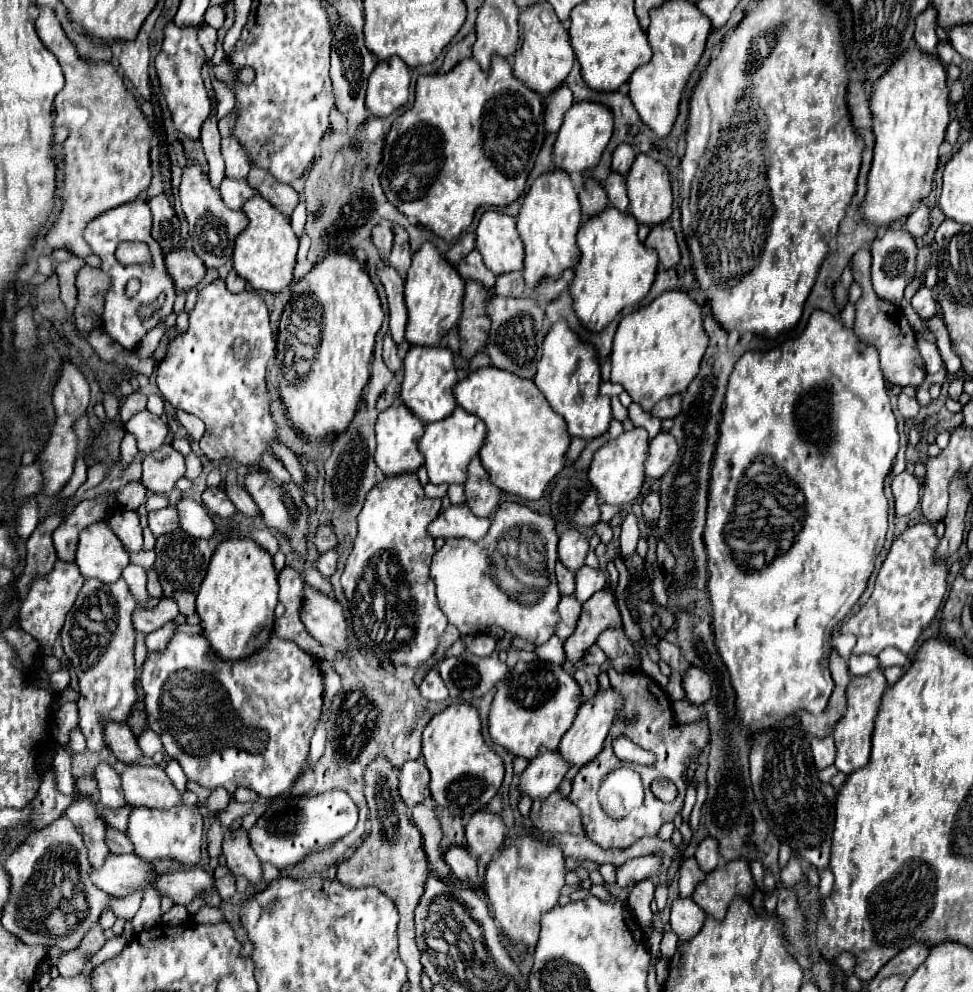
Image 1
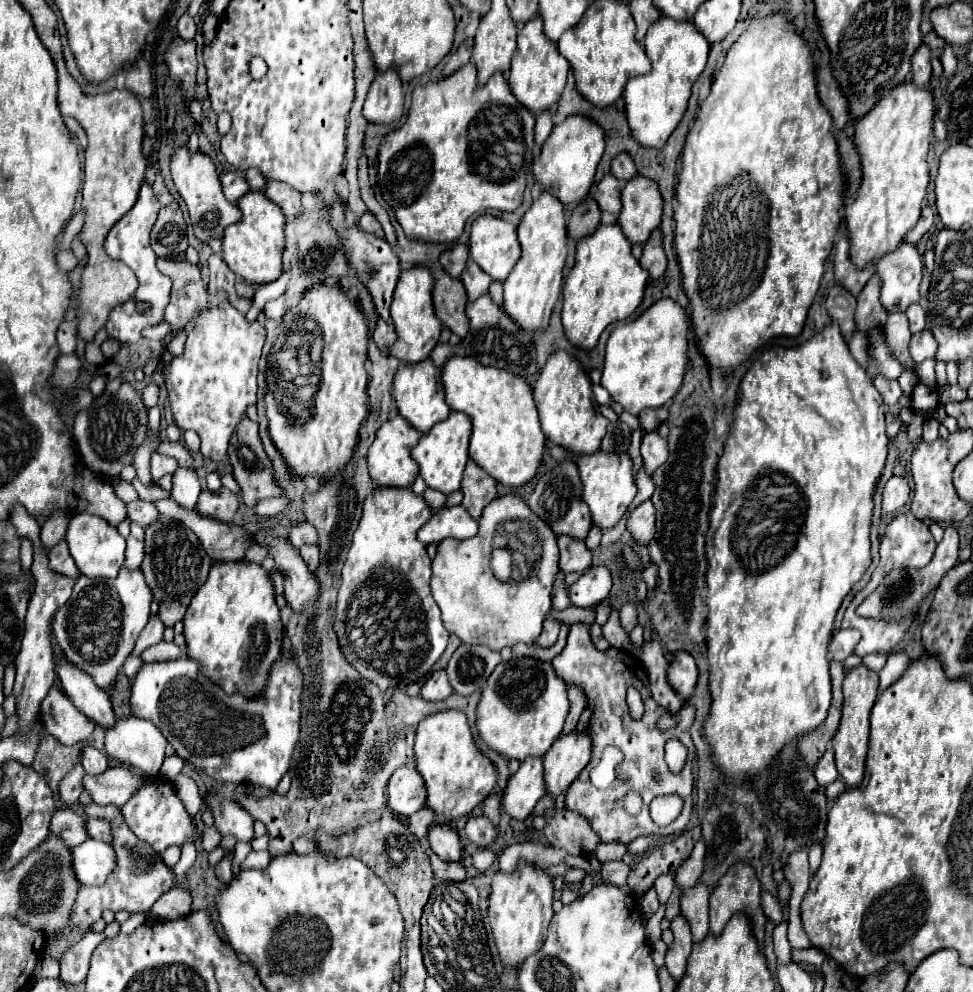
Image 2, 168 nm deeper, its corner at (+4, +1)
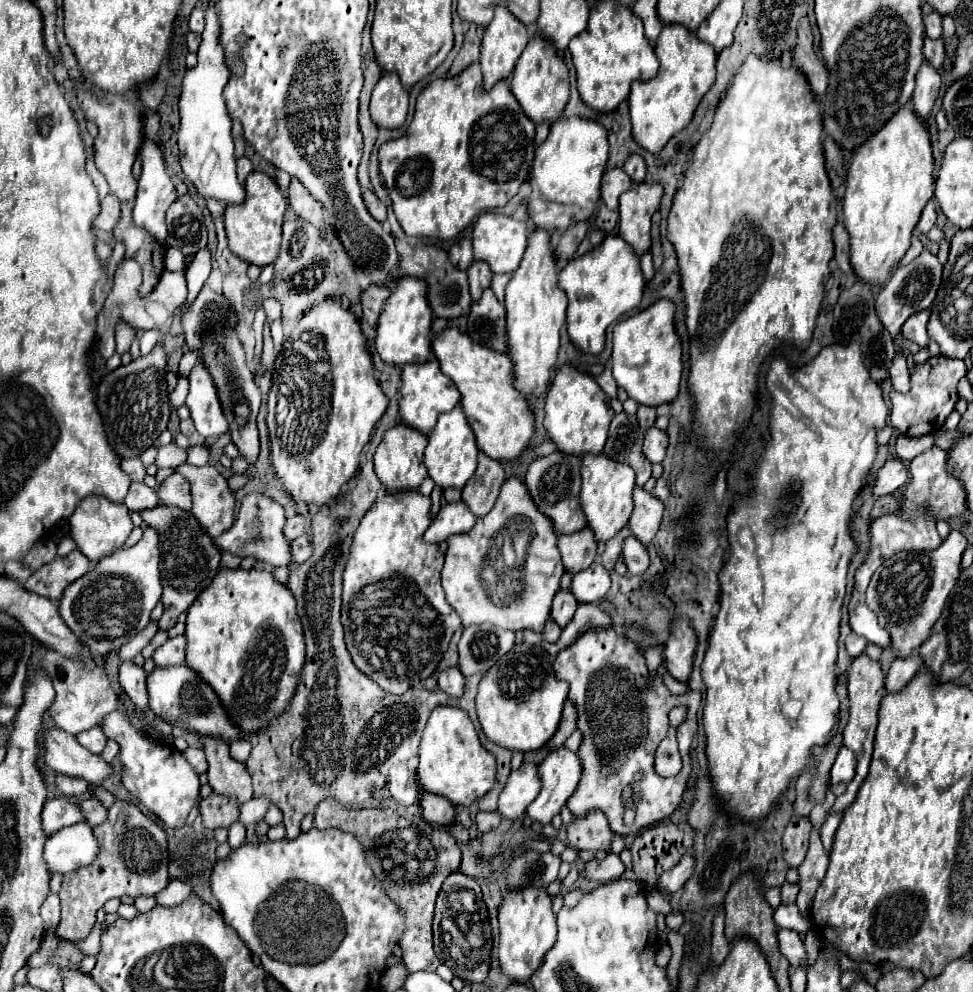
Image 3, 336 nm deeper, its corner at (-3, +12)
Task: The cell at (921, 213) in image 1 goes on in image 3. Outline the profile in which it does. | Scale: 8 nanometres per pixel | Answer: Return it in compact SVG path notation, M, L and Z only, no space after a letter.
M929 200L929 204L925 206L925 210L923 210L923 214L921 214L919 222L917 222L917 230L925 234L925 232L929 232L933 226L935 226L935 202Z

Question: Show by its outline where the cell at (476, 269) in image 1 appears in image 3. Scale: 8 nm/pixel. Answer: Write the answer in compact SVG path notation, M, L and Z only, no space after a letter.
M473 262L467 270L467 276L469 276L469 290L471 290L471 296L473 300L479 300L483 290L491 286L491 270L489 270L489 264L487 262Z

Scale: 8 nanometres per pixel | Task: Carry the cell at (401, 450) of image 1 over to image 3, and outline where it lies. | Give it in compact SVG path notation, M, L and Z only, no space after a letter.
M405 424L393 426L391 430L385 432L385 436L375 452L375 474L389 494L417 490L421 486L421 482L427 476L427 468L423 464L423 448L425 446L427 446L427 436L405 426Z

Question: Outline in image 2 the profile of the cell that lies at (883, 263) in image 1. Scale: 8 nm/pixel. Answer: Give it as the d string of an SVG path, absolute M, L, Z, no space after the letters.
M900 243L896 251L882 255L876 261L876 275L882 281L882 285L880 285L880 303L888 311L896 311L896 309L904 311L912 301L920 299L918 287L920 287L920 281L922 281L922 261L920 261L920 255L918 255L914 245Z

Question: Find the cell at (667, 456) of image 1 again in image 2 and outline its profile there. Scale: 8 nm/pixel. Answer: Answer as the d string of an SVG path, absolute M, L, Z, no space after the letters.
M656 431L644 433L640 451L642 451L642 459L644 459L644 469L648 473L654 473L668 459L668 441L664 437L660 437Z

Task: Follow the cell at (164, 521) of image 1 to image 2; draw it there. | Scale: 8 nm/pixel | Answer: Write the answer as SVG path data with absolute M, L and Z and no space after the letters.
M134 501L128 505L128 519L136 521L142 527L152 525L160 517L160 511L156 511L156 505L150 501Z

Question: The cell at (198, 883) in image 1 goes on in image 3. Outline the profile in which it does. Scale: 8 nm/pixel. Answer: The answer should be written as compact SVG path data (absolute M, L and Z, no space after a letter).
M117 800L107 810L107 820L101 826L95 826L93 832L101 846L95 864L65 874L59 892L63 912L57 926L57 936L71 944L77 944L89 936L97 910L103 908L109 898L137 898L141 894L155 896L169 884L165 832L135 804Z

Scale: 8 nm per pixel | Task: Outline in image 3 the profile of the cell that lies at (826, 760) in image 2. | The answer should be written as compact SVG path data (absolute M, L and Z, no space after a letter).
M841 746L839 754L837 754L837 760L835 760L833 768L831 768L831 784L851 782L853 776L855 776L855 764L857 764L855 754L849 748Z

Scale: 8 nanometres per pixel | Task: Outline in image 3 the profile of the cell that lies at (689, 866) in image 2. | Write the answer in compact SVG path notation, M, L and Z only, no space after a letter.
M691 854L683 856L683 860L675 868L671 868L671 870L663 872L663 876L659 876L657 888L663 890L663 892L669 892L669 894L677 892L689 880L689 876L693 872L693 866L695 866L695 858Z

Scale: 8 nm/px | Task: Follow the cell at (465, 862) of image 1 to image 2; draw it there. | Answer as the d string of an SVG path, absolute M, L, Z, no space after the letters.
M436 825L430 829L430 847L432 851L444 859L444 861L456 861L460 859L462 861L462 843L460 843L460 837L458 833L452 829L452 827L446 827L446 825Z

